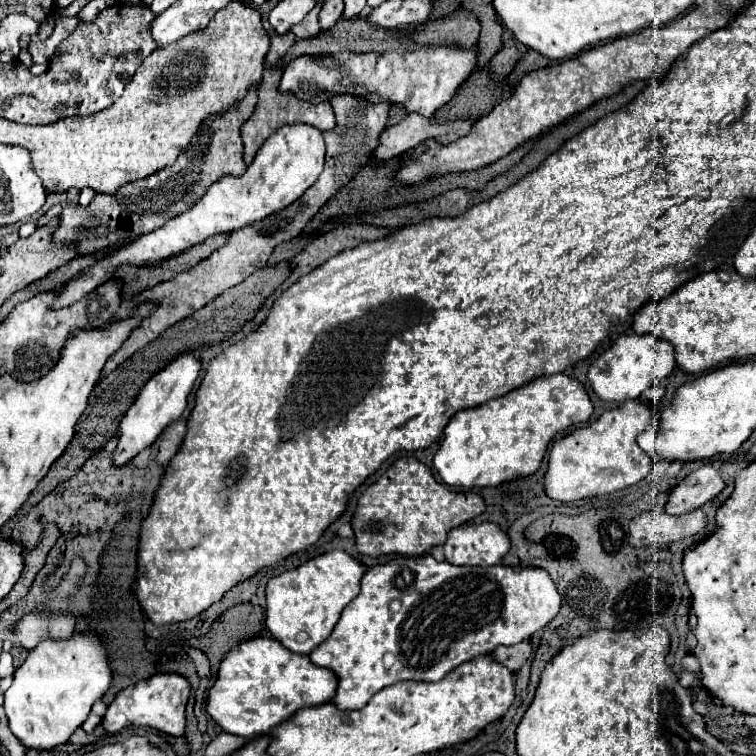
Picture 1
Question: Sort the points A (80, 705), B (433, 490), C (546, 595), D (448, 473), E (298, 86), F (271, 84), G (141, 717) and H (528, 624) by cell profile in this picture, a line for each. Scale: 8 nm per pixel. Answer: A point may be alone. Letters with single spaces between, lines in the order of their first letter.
A
B
C H
D
E
F
G

